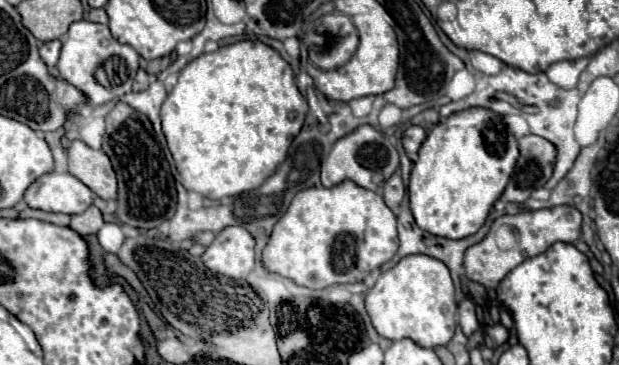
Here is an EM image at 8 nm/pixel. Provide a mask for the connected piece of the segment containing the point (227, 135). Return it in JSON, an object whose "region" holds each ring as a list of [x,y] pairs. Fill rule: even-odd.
{"region":[[[259,40],[235,42],[191,60],[179,72],[175,88],[161,106],[163,134],[175,160],[175,168],[181,174],[181,184],[187,190],[211,200],[237,196],[259,188],[285,160],[291,140],[303,126],[305,114],[307,100],[295,86],[295,74],[291,66],[279,56],[279,52]],[[291,110],[297,112],[293,122],[287,118]]]}

